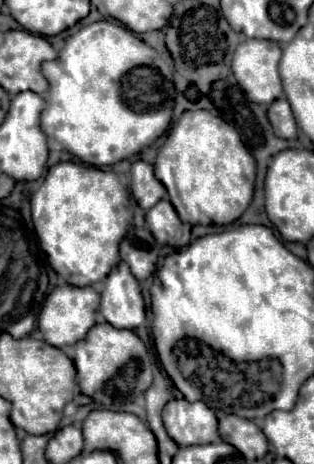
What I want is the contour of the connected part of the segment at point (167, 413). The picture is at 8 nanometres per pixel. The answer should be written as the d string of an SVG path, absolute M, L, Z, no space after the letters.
M171 399L163 409L163 423L179 447L221 441L217 417L203 401L189 403L187 399Z

